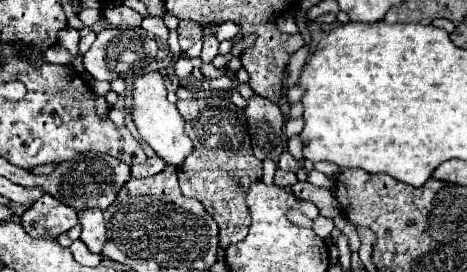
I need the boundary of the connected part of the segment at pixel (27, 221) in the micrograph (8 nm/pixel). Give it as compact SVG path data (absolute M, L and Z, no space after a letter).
M43 194L23 216L21 226L27 234L37 238L41 236L59 236L71 230L79 222L77 210L65 206L51 194Z

